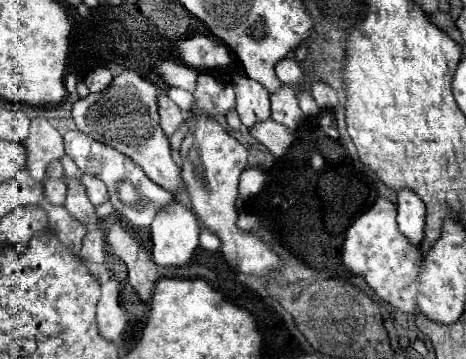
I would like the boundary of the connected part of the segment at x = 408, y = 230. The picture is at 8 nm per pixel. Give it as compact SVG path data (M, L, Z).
M408 188L398 190L398 228L404 236L408 236L414 244L420 244L424 238L424 212L426 206L416 196L416 192Z

